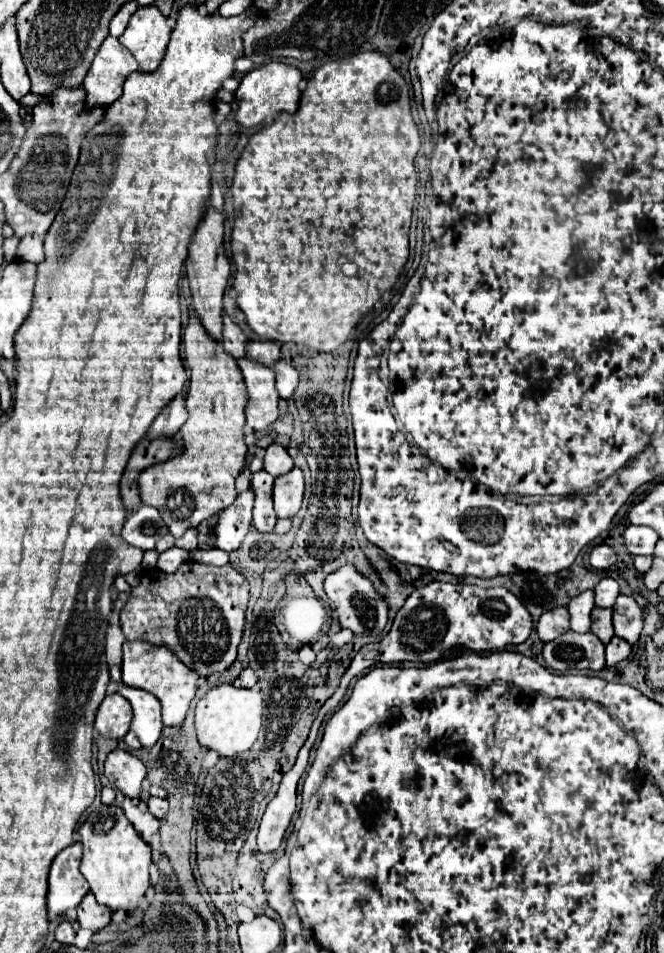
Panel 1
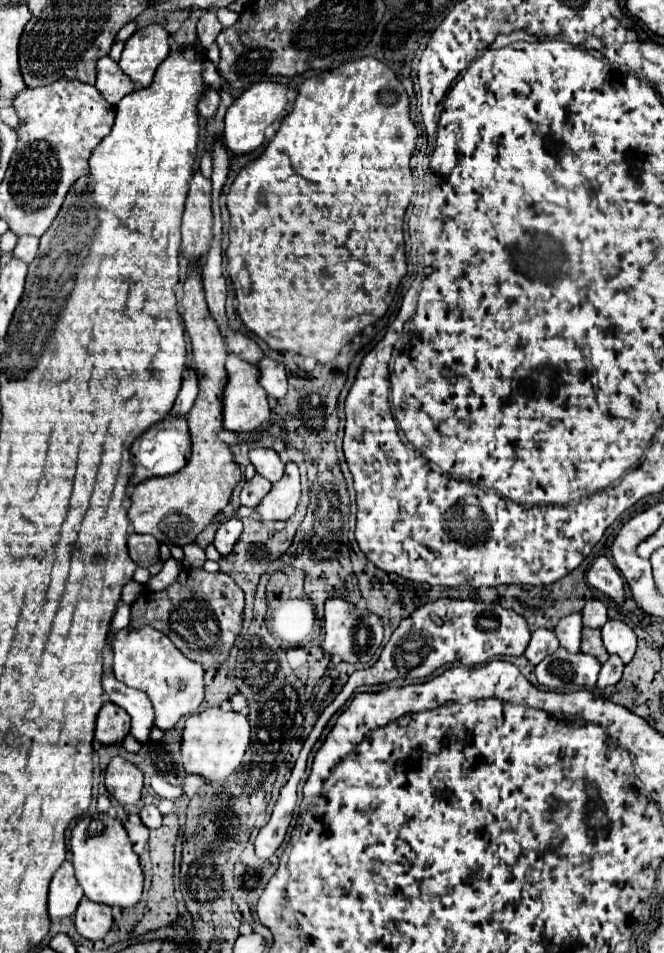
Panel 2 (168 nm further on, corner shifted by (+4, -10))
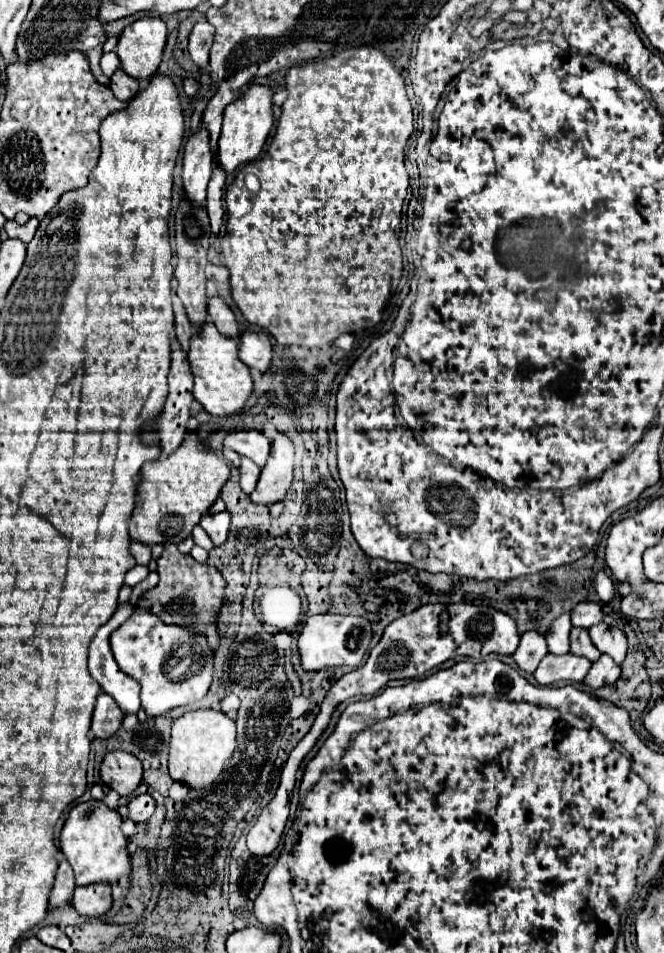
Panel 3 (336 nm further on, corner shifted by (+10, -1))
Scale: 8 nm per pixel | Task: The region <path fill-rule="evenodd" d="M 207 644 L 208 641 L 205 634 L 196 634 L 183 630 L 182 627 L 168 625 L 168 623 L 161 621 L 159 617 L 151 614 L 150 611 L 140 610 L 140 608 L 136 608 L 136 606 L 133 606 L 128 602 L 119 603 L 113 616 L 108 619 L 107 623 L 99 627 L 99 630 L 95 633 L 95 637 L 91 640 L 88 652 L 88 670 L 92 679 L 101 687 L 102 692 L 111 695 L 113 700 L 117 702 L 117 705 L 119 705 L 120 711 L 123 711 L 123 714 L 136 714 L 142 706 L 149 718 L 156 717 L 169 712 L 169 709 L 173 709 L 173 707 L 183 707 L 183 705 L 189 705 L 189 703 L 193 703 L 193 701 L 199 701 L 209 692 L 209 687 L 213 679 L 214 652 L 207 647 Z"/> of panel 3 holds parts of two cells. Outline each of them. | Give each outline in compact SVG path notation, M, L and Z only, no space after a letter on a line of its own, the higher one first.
M119 603L115 613L111 616L107 623L101 625L99 630L96 631L95 637L91 640L88 652L88 670L92 679L99 684L102 692L111 695L114 701L119 705L120 711L123 714L136 714L141 709L140 689L141 686L138 681L135 681L129 675L123 673L117 665L114 655L110 647L110 636L114 629L118 628L121 623L131 617L132 613L136 610L136 606L131 603Z
M136 610L129 619L114 629L110 647L123 673L138 681L142 708L149 718L199 701L209 692L213 674L214 652L207 647L205 634L196 634L168 625L150 611Z

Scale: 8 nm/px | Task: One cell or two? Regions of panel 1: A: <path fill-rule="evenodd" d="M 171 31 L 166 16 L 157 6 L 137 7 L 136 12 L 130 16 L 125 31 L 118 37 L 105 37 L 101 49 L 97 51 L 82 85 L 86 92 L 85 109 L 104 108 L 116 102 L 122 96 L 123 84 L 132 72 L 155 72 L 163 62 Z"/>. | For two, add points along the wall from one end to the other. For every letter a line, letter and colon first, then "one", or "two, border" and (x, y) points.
A: two, border (118, 37), (118, 41), (138, 63), (139, 69)

